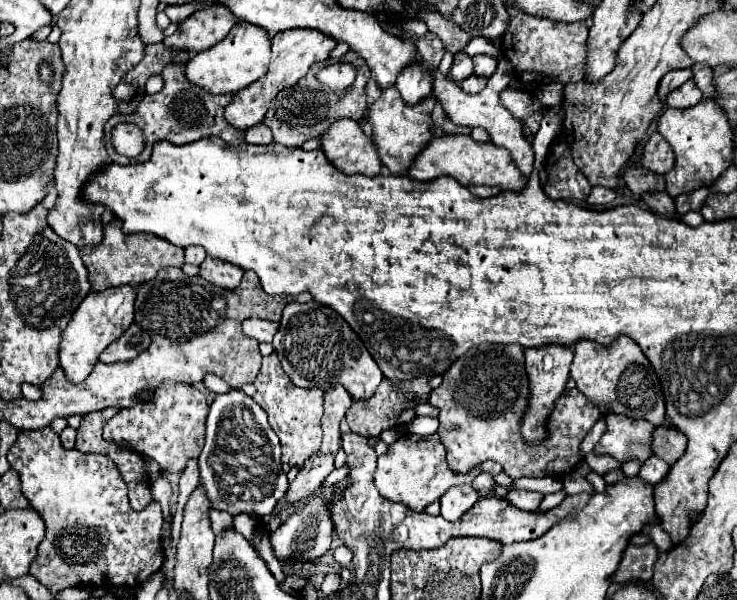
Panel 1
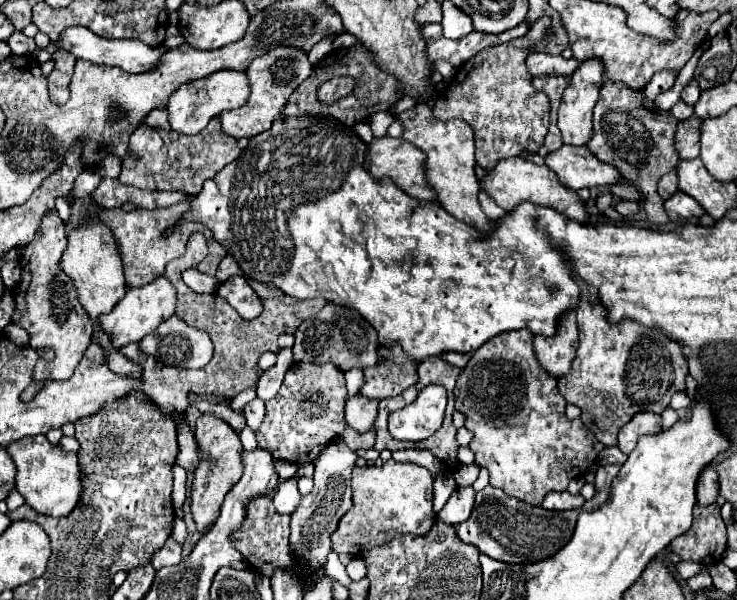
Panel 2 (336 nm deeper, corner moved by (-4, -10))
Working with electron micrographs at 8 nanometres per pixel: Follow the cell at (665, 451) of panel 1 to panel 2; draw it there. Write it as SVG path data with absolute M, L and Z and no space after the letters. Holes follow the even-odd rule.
M706 466L702 472L700 472L700 478L698 478L698 484L696 484L696 498L698 498L698 504L700 506L706 506L706 504L712 504L718 496L718 474L712 466Z

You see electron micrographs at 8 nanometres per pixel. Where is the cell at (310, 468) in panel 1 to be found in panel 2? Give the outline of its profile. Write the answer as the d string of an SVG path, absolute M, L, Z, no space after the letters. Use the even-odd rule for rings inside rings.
M350 398L346 402L346 410L344 410L344 420L346 424L356 430L358 434L368 432L374 426L374 418L376 418L376 408L378 402L370 400L370 398Z

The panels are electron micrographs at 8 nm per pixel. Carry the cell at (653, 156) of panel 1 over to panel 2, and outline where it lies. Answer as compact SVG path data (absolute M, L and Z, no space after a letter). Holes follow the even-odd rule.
M690 116L676 126L674 148L682 160L690 160L700 154L700 122L702 120L698 116Z

